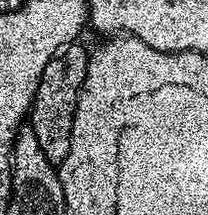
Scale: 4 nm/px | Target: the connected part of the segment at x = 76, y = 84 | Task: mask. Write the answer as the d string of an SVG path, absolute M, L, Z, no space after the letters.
M80 43L65 45L50 59L50 63L46 63L46 71L42 71L38 91L32 100L30 128L34 131L34 139L38 139L42 155L46 155L46 159L50 159L50 163L57 167L66 159L66 155L70 155L74 111L86 79L89 56L89 50L84 50Z

